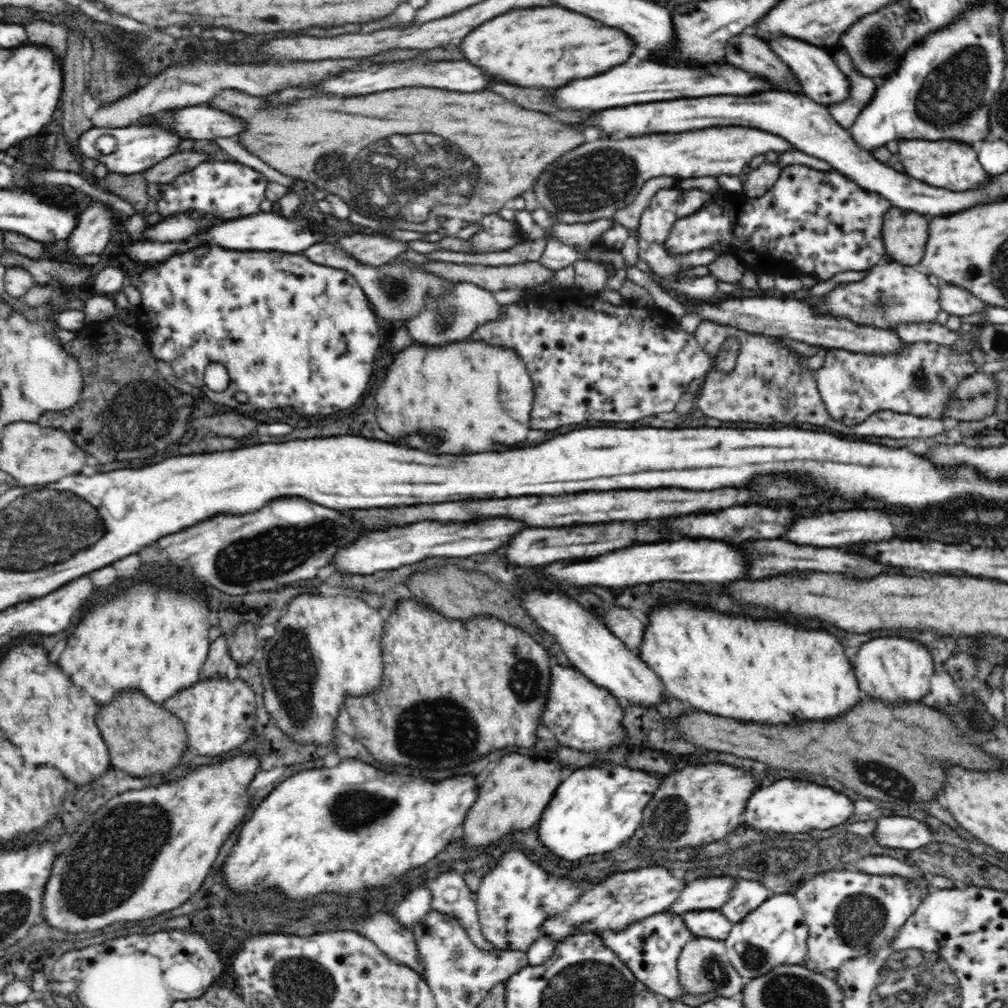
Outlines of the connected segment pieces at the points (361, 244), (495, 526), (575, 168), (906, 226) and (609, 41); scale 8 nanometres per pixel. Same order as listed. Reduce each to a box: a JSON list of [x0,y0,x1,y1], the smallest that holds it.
[[336,232,410,266],[334,518,528,575],[532,127,794,224],[882,207,928,267],[462,8,632,88]]

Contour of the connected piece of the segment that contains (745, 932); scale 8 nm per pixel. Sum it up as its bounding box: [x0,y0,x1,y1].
[724,894,809,983]

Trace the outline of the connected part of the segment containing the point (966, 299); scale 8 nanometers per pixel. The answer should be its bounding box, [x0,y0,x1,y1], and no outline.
[938,282,988,316]

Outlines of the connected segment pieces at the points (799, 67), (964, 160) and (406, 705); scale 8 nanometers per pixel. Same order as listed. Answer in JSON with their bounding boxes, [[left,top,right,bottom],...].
[[765,36,850,107],[899,140,986,192],[343,599,551,784]]

